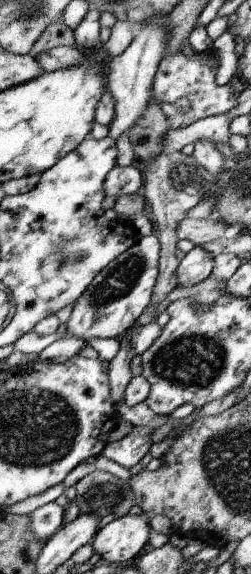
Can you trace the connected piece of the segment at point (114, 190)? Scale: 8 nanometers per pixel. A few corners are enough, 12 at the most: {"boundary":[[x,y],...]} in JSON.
{"boundary":[[137,164],[114,165],[103,182],[116,199],[141,192]]}

